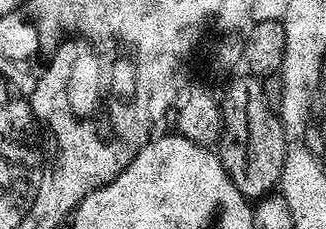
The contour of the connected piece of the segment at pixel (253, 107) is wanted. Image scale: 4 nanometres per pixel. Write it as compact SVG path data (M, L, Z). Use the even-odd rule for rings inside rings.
M241 74L226 88L226 97L221 97L222 137L216 151L222 159L228 178L247 198L261 198L279 187L286 161L286 139L279 113L264 102L261 79Z

